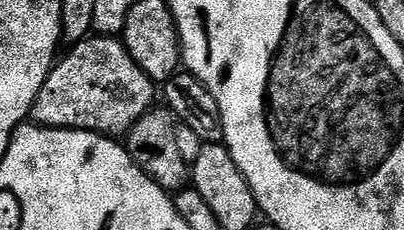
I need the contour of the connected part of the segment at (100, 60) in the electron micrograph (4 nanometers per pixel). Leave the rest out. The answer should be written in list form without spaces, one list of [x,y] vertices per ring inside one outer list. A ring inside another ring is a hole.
[[[87,37],[82,42],[73,44],[69,50],[66,56],[63,54],[51,67],[50,76],[44,81],[36,97],[29,118],[39,127],[69,127],[75,131],[94,131],[97,135],[125,136],[132,125],[136,125],[136,121],[140,121],[140,117],[144,117],[155,106],[155,80],[148,78],[144,69],[140,69],[140,65],[132,61],[121,38]]]

